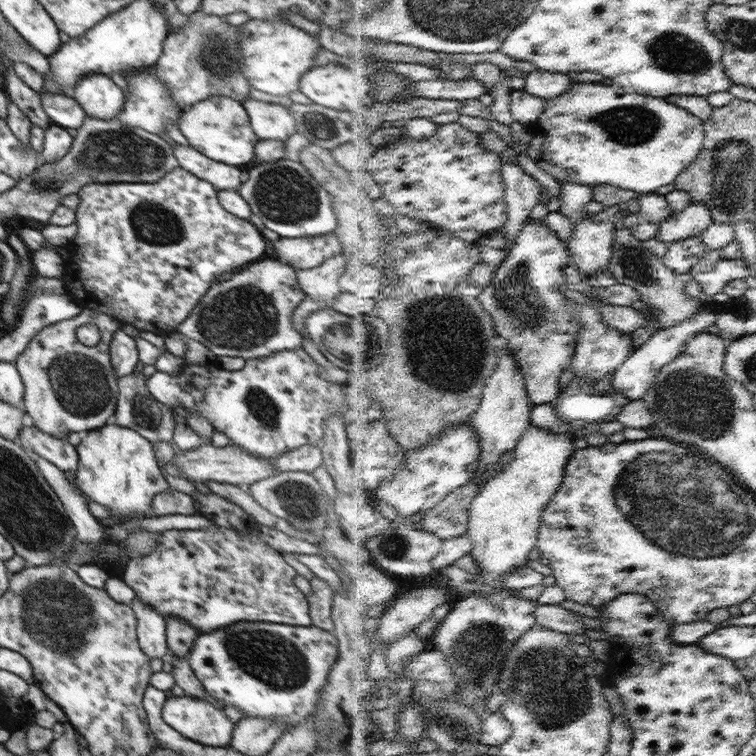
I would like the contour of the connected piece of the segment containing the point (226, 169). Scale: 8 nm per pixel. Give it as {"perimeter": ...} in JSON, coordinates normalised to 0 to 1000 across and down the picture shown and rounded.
{"perimeter":[[[231,190],[228,193],[235,220],[249,225],[251,230],[278,241],[287,253],[315,251],[320,241],[320,230],[313,220],[286,214],[262,201],[251,192]]]}

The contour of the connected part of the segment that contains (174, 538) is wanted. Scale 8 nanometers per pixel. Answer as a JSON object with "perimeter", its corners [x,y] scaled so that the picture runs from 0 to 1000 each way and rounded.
{"perimeter":[[[276,697],[275,700],[262,700],[262,701],[218,701],[213,705],[213,714],[208,725],[197,734],[187,737],[184,741],[169,742],[167,751],[164,754],[164,762],[161,767],[177,780],[180,788],[188,792],[190,800],[196,800],[196,804],[204,806],[204,808],[212,811],[217,817],[225,816],[238,816],[243,821],[249,821],[254,829],[263,833],[267,837],[280,836],[286,831],[294,831],[294,828],[302,828],[307,823],[315,823],[315,820],[347,820],[347,823],[362,823],[362,825],[381,825],[384,828],[410,828],[413,825],[409,796],[406,788],[392,778],[392,771],[389,771],[389,762],[392,762],[392,754],[381,747],[378,742],[374,741],[374,733],[358,725],[354,718],[349,717],[344,712],[343,701],[339,704],[331,704],[333,709],[333,720],[325,720],[325,728],[320,730],[320,704],[310,704],[307,697],[288,698]]]}

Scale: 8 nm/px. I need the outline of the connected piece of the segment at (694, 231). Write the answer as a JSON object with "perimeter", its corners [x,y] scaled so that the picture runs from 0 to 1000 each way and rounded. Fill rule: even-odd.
{"perimeter":[[[917,263],[907,278],[893,280],[876,294],[869,315],[881,321],[889,321],[913,313],[929,313],[944,292],[944,284],[937,269]]]}

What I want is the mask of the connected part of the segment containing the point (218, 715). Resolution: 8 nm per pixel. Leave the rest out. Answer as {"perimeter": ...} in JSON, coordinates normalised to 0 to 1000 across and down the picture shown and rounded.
{"perimeter":[[[246,918],[237,922],[225,922],[217,927],[213,939],[214,950],[231,971],[243,972],[251,979],[279,988],[298,988],[307,979],[310,954],[296,946],[295,938],[288,937],[272,925],[251,922]]]}

